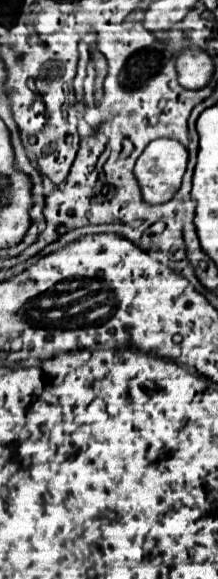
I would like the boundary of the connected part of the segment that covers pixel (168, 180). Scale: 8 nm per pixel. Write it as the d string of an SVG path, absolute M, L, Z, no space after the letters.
M172 138L152 140L144 148L144 152L140 154L140 158L136 160L136 166L134 166L134 176L140 184L142 200L148 206L158 206L162 202L168 202L178 192L178 186L180 186L182 176L186 172L186 162L188 162L188 152L178 140L172 140Z

